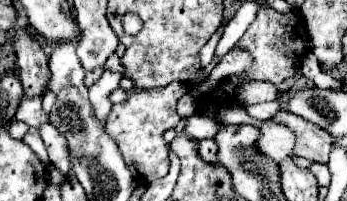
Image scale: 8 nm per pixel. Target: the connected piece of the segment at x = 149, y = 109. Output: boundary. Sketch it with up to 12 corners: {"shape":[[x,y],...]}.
{"shape":[[186,85],[130,93],[106,131],[138,183],[168,173]]}

